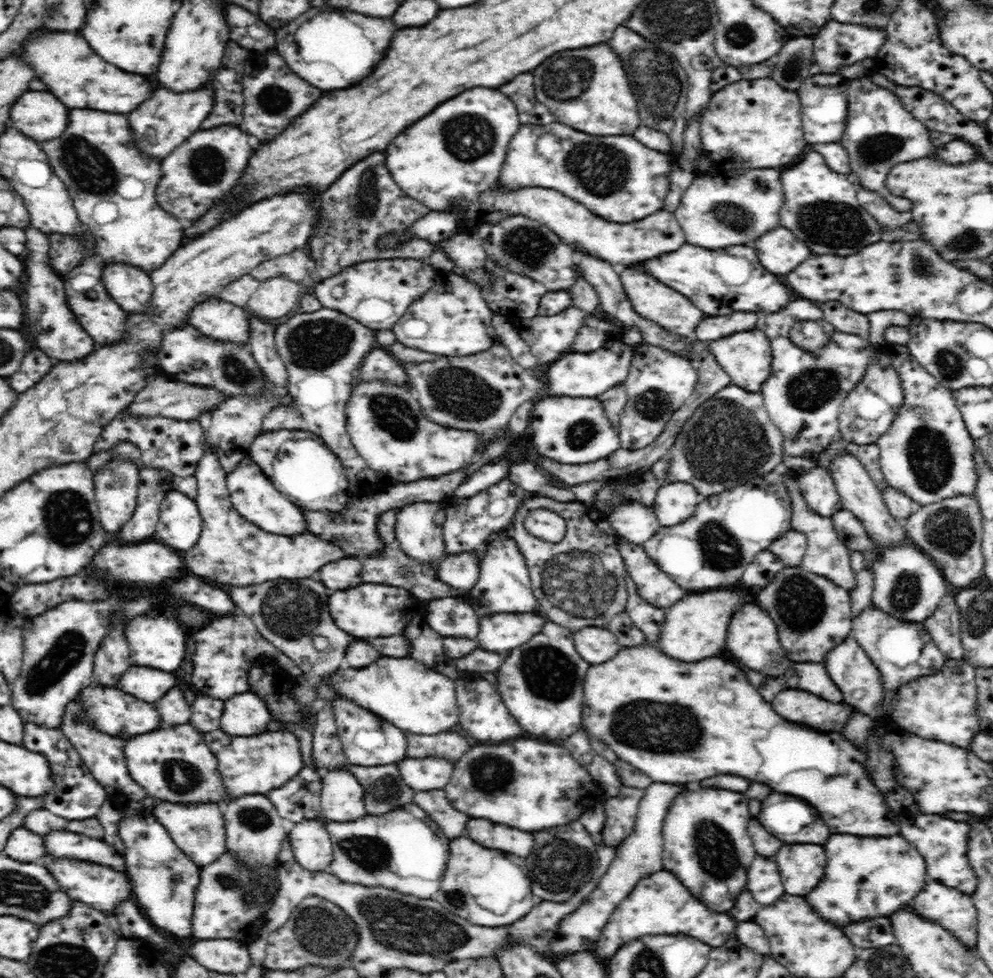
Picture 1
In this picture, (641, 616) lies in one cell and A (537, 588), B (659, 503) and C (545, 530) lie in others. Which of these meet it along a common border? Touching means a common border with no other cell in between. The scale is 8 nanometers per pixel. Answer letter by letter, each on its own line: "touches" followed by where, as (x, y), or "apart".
A: touches (626, 591)
B: apart
C: apart

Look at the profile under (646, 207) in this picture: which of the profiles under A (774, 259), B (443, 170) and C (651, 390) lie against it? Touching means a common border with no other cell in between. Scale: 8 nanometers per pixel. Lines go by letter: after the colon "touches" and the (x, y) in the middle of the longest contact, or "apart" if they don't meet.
A: apart
B: touches (506, 151)
C: apart

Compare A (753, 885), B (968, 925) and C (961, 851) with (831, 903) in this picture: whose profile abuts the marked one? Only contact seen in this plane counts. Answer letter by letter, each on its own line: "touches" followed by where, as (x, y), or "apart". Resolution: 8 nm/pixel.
A: apart
B: touches (917, 892)
C: touches (916, 851)

